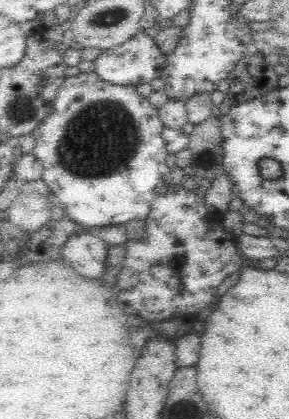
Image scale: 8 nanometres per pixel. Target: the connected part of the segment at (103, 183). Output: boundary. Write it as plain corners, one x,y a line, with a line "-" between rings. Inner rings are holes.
94,71
66,77
63,85
59,88
59,91
52,101
50,111
37,126
38,127
31,134
35,141
32,154
43,166
44,172
42,173
42,180
50,189
52,199
58,200
60,205
65,209
65,213
67,213
65,217
69,217
69,219
78,223
81,227
89,225
89,227
97,227
97,229
100,229
102,226
119,226
125,225
131,220
146,219
151,209
151,202
158,195
169,191
173,185
173,180
170,175
172,169
166,164
166,157
169,153
162,139
164,125
162,124
161,118
158,116
157,108
151,104
149,98
139,95
134,86
107,83
103,81
97,73
94,73

